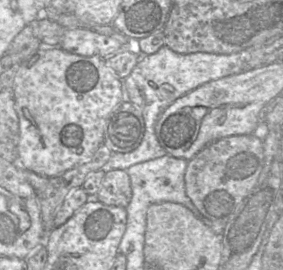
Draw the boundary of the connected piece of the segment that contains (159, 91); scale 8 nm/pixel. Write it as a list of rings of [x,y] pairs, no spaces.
[[[264,44],[251,46],[232,54],[205,52],[181,54],[163,45],[157,52],[141,57],[122,82],[124,99],[135,105],[144,119],[143,138],[138,147],[131,152],[112,153],[102,170],[104,172],[114,169],[127,170],[132,165],[165,156],[167,153],[155,134],[155,124],[163,111],[179,97],[205,83],[248,71],[249,55],[254,51],[254,48],[261,45]]]

